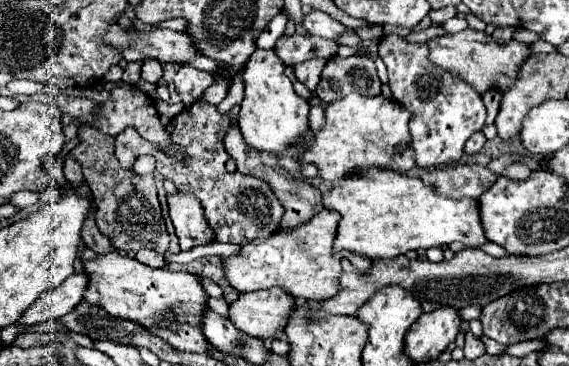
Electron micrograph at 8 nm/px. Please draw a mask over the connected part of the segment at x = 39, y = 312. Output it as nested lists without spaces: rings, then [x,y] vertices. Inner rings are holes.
[[[78,272],[68,276],[60,286],[44,292],[18,320],[18,324],[40,324],[46,320],[62,318],[78,302],[84,302],[86,286],[90,282],[90,276],[86,272]]]

